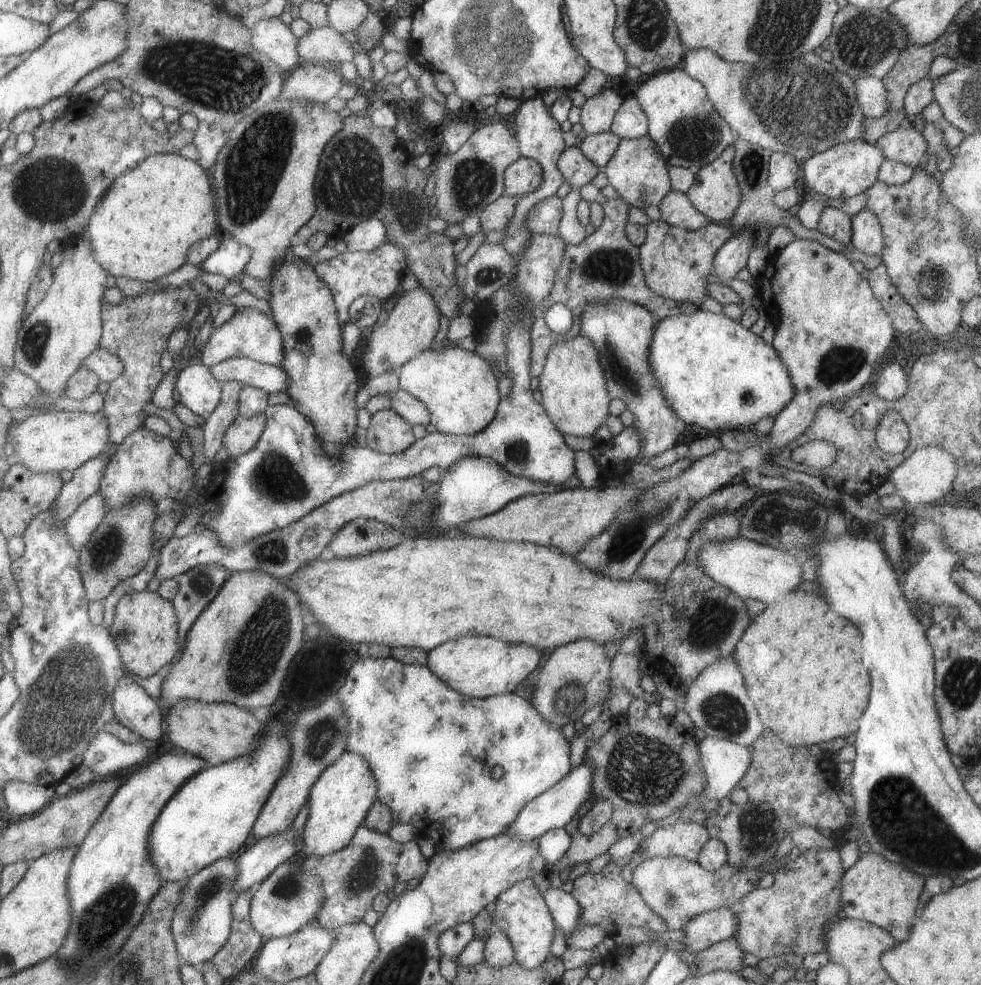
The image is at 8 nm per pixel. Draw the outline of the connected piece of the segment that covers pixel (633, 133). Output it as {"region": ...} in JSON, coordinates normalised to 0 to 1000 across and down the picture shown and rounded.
{"region":[[[637,99],[622,129],[622,134],[633,141],[647,141],[659,137],[661,122],[648,99]]]}

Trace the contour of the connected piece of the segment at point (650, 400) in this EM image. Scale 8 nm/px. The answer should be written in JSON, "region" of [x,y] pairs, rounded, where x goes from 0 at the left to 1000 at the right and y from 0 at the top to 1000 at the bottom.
{"region":[[[625,303],[617,309],[602,309],[592,319],[591,339],[607,353],[621,405],[633,406],[645,421],[644,431],[653,447],[652,461],[657,465],[666,465],[690,452],[690,444],[701,432],[682,416],[660,368],[666,335],[666,321],[653,311],[633,303]]]}

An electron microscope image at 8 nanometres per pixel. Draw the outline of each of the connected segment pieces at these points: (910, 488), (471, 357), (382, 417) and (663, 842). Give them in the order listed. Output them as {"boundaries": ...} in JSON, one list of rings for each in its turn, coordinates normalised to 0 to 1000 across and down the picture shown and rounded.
{"boundaries":[[[[939,453],[931,457],[931,460],[904,483],[904,488],[912,494],[912,502],[918,505],[923,512],[949,513],[961,511],[962,504],[971,495],[973,481],[976,473],[969,459],[955,453]]],[[[458,351],[452,357],[435,354],[423,363],[413,368],[405,377],[407,385],[406,394],[419,400],[427,406],[437,420],[437,428],[445,439],[453,439],[460,443],[478,443],[487,441],[498,428],[503,427],[507,418],[507,412],[511,406],[508,398],[507,384],[498,370],[484,357],[476,357],[464,351]]],[[[391,415],[378,421],[376,434],[369,440],[378,457],[405,462],[424,449],[419,434],[407,420]]],[[[691,832],[686,839],[670,841],[666,847],[652,854],[648,863],[655,867],[655,872],[686,869],[710,874],[713,865],[723,852],[717,837]]]]}

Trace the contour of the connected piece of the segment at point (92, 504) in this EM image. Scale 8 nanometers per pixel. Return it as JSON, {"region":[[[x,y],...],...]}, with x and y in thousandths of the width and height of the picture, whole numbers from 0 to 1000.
{"region":[[[101,499],[89,504],[85,510],[76,516],[76,520],[66,530],[66,542],[72,550],[74,557],[85,556],[85,552],[91,548],[93,540],[99,536],[105,522],[107,522],[107,510]]]}

